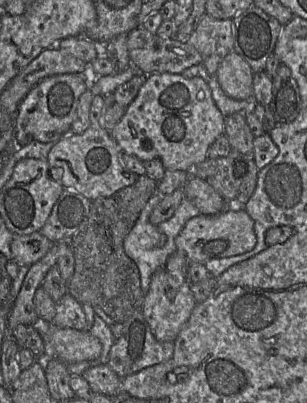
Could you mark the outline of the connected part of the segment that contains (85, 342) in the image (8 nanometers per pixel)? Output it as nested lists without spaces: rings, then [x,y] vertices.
[[[39,317],[34,327],[46,344],[46,358],[57,358],[71,364],[91,361],[101,354],[101,343],[90,333],[90,329],[59,328]]]

